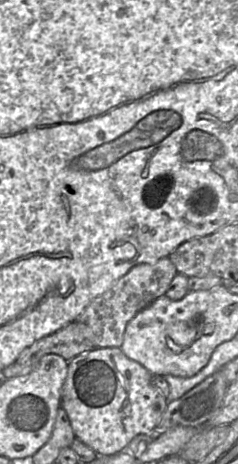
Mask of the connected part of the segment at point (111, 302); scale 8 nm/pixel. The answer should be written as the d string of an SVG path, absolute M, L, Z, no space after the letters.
M168 257L162 258L153 264L141 264L133 267L127 274L116 281L109 290L93 299L75 321L84 338L91 345L91 348L120 348L123 342L124 332L129 321L153 301L165 295L176 274L177 270Z

